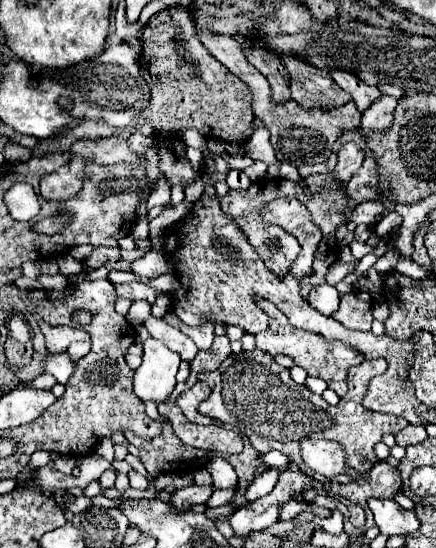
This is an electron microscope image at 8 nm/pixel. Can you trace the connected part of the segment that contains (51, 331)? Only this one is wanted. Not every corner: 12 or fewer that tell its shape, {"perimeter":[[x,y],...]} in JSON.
{"perimeter":[[38,324],[51,354],[63,352],[71,342],[89,340],[85,330]]}

